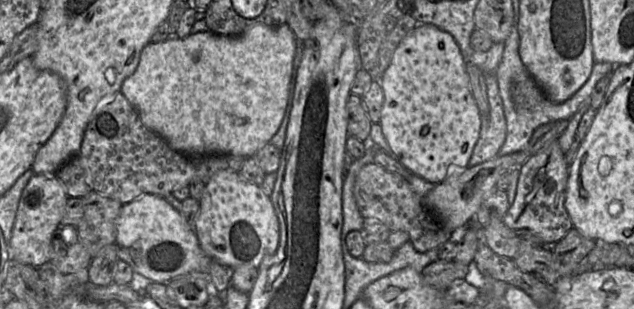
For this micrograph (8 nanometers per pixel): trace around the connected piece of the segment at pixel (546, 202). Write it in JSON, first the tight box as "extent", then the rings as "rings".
{"extent":[503,140,573,245],"rings":[[[558,140],[529,158],[519,169],[518,185],[514,202],[503,218],[510,229],[527,229],[535,234],[543,245],[555,245],[573,228],[564,206],[569,167]]]}

